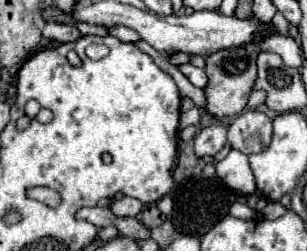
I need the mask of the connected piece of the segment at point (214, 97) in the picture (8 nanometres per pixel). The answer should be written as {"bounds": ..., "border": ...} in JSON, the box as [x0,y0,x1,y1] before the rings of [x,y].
{"bounds":[205,48,257,118],"border":[[[239,48],[239,50],[219,50],[215,54],[209,54],[205,58],[205,74],[209,78],[207,88],[205,90],[205,110],[211,116],[223,118],[223,116],[233,116],[243,112],[243,108],[247,106],[247,98],[253,90],[255,84],[255,76],[257,76],[257,50],[253,48]]]}

